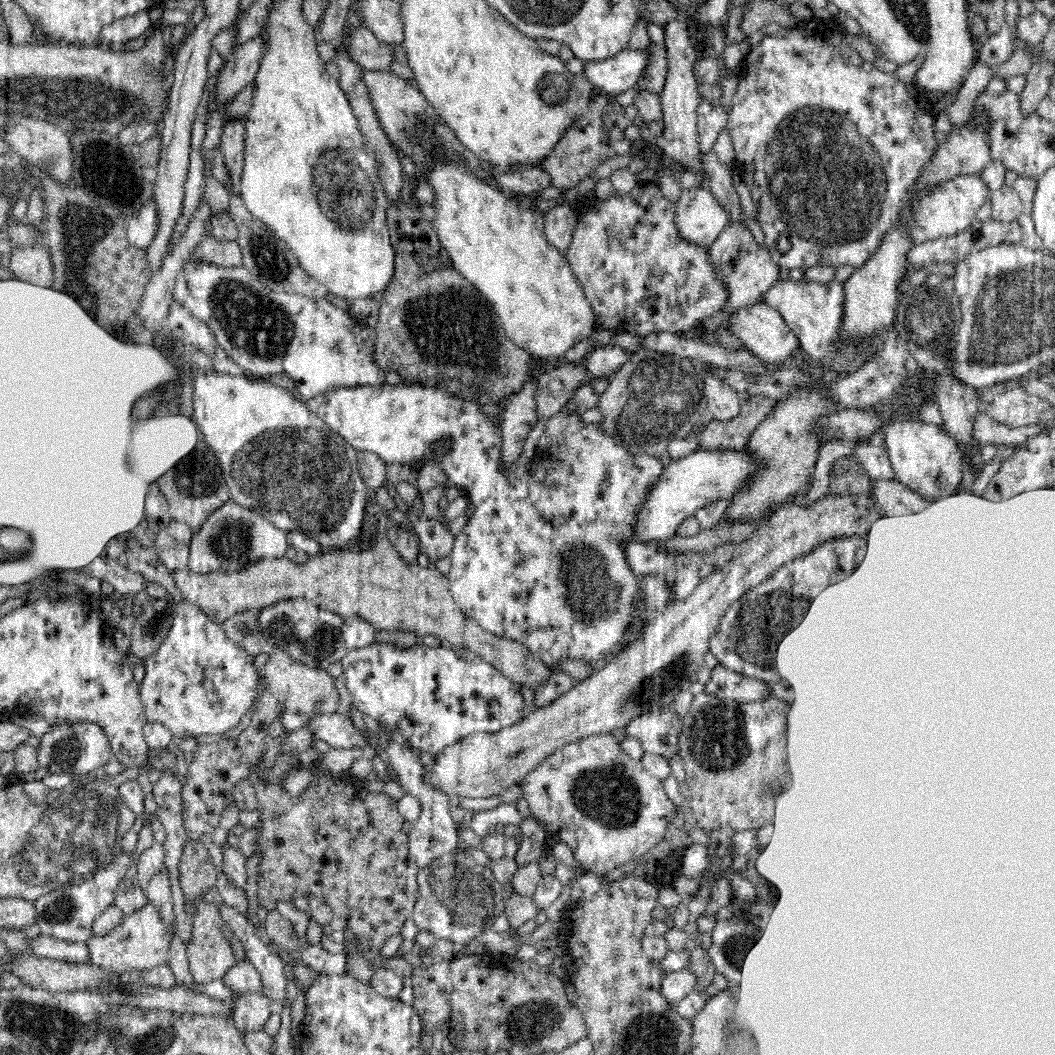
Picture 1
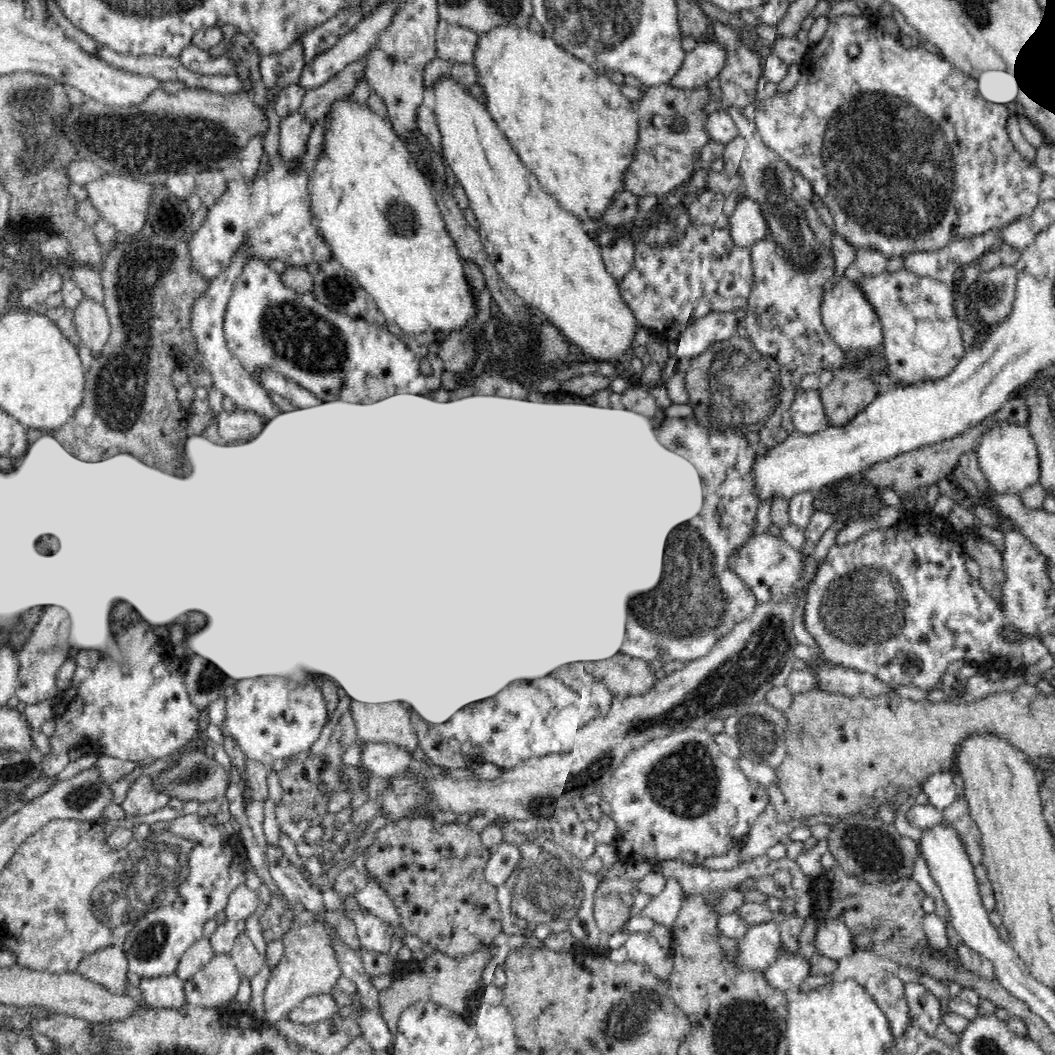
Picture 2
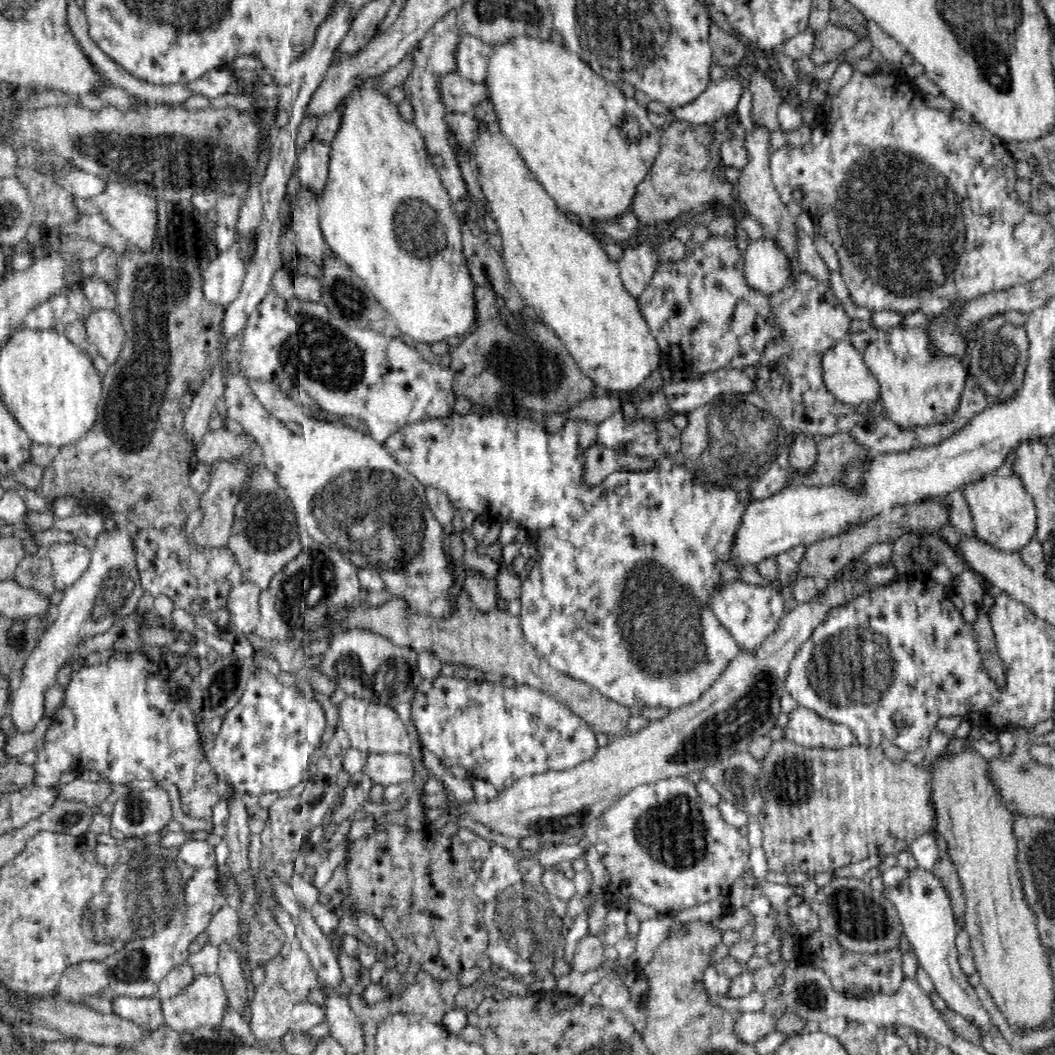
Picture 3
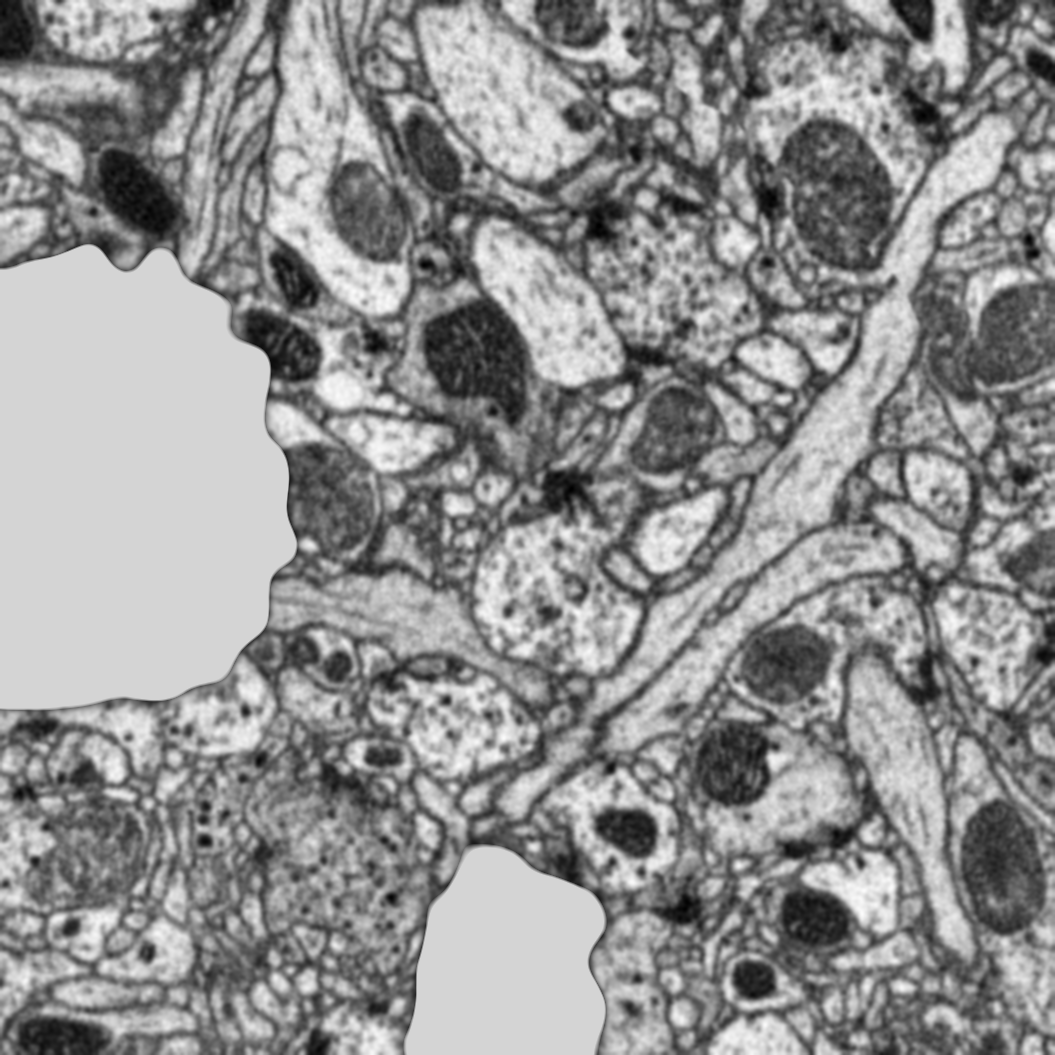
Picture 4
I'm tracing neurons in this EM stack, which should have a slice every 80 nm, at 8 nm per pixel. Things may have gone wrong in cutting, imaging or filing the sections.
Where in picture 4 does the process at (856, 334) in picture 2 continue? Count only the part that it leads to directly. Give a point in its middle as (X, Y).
(773, 358)

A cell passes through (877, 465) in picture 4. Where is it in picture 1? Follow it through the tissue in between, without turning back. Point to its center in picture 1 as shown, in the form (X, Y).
(872, 455)

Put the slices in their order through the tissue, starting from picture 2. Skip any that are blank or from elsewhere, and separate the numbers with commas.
2, 3, 1, 4

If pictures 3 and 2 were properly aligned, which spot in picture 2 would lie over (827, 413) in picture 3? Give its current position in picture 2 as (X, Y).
(822, 357)

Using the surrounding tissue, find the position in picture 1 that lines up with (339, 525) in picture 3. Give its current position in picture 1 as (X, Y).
(267, 488)

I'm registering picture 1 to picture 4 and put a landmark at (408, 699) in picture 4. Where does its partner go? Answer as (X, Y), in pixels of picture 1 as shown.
(391, 674)

